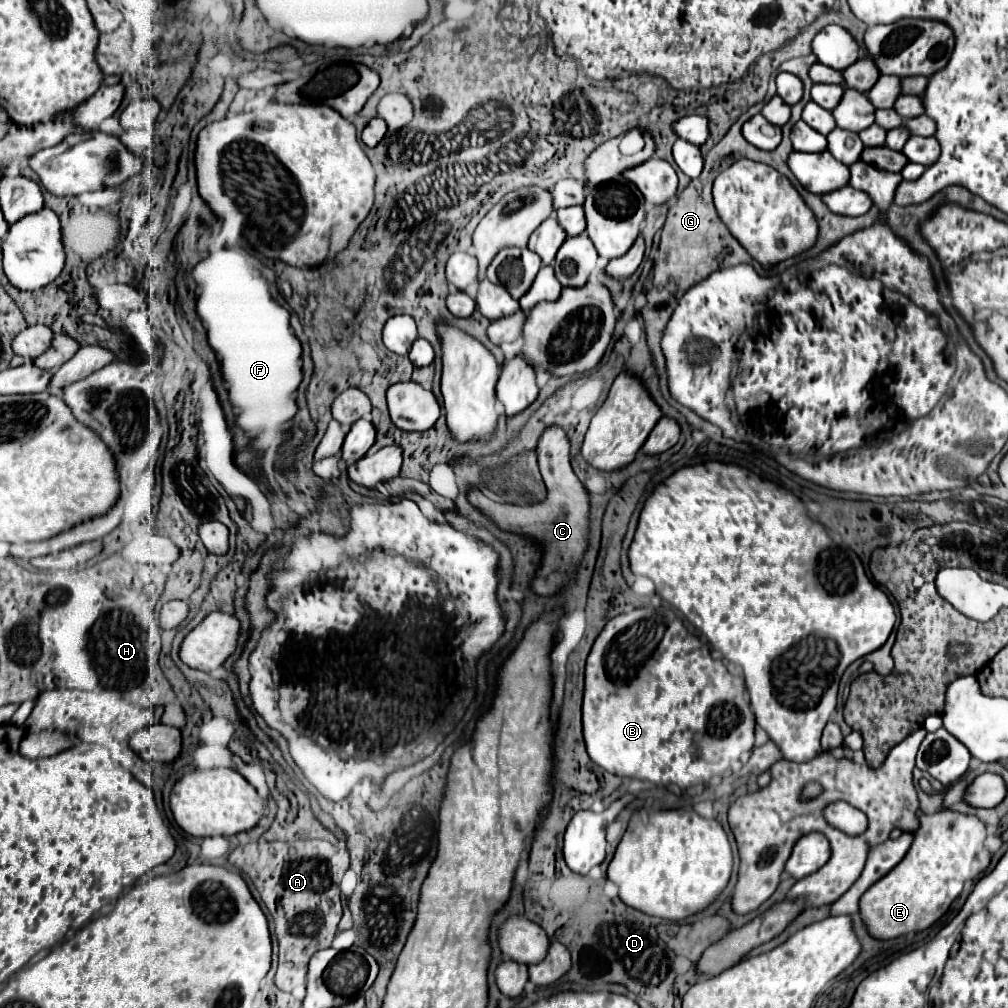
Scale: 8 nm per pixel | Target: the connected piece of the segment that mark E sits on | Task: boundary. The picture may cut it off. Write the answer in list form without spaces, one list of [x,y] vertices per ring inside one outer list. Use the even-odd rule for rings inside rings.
[[[939,811],[933,815],[917,813],[919,827],[913,831],[913,845],[903,861],[883,879],[879,879],[859,901],[861,919],[873,939],[887,941],[911,931],[923,931],[933,925],[963,891],[967,879],[979,877],[991,855],[985,847],[987,827],[975,815]]]

